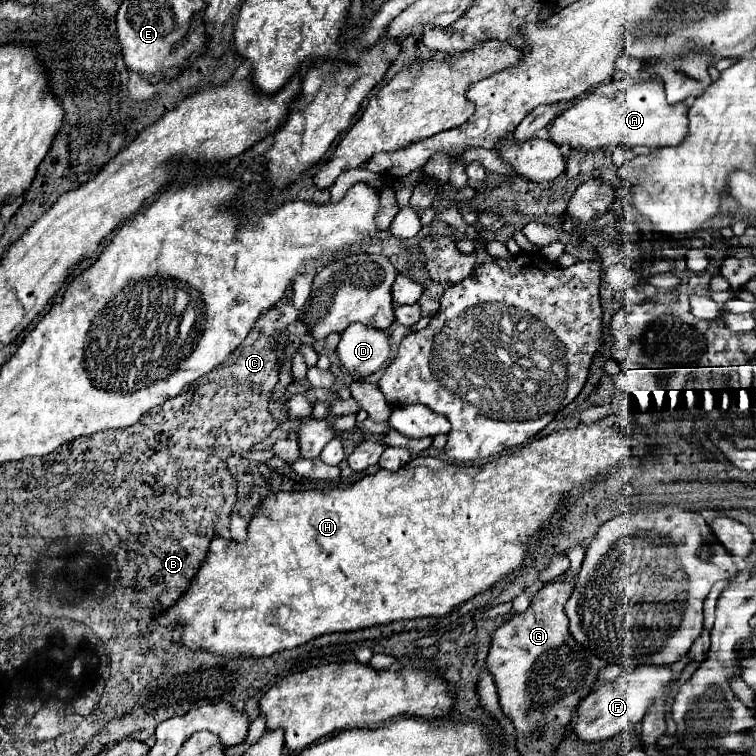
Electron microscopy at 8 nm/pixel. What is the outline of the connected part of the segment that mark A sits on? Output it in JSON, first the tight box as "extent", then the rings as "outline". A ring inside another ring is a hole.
{"extent":[549,76,687,152],"outline":[[[631,76],[601,84],[595,92],[577,100],[549,126],[549,140],[557,146],[595,152],[615,146],[649,146],[663,148],[679,144],[687,134],[687,108],[683,104],[669,106],[661,82],[639,82]]]}

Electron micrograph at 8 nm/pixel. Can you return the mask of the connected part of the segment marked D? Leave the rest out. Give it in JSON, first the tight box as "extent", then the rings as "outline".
{"extent":[337,324,391,378],"outline":[[[351,324],[337,346],[341,366],[353,378],[365,378],[377,372],[391,356],[391,342],[383,330]]]}

